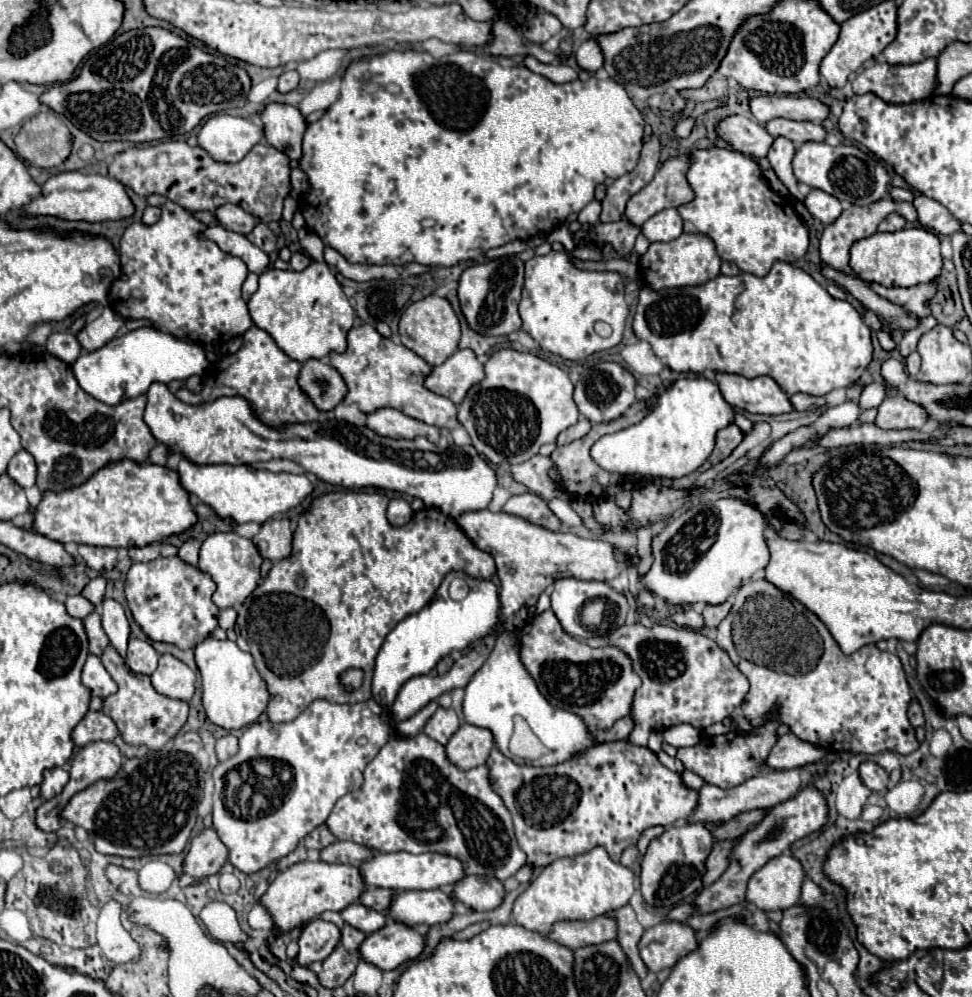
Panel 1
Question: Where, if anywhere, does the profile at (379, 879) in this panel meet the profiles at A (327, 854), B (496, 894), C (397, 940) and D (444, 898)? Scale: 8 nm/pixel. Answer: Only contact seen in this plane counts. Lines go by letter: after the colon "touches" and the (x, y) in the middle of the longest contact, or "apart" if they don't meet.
A: touches (366, 859)
B: touches (458, 880)
C: apart
D: touches (420, 889)

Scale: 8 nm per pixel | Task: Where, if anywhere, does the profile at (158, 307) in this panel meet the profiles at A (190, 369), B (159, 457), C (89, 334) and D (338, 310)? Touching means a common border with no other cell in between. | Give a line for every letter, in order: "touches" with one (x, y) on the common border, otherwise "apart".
A: touches (178, 338)
B: apart
C: touches (117, 312)
D: touches (249, 313)

